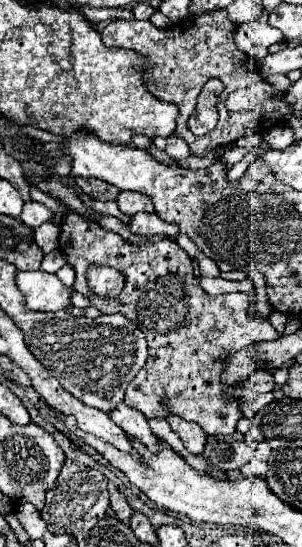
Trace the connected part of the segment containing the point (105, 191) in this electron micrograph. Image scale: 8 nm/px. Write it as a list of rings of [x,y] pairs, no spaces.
[[[78,177],[76,179],[76,185],[86,193],[90,195],[92,199],[100,199],[100,201],[112,201],[118,197],[118,189],[100,181],[100,179],[84,179],[84,177]]]

